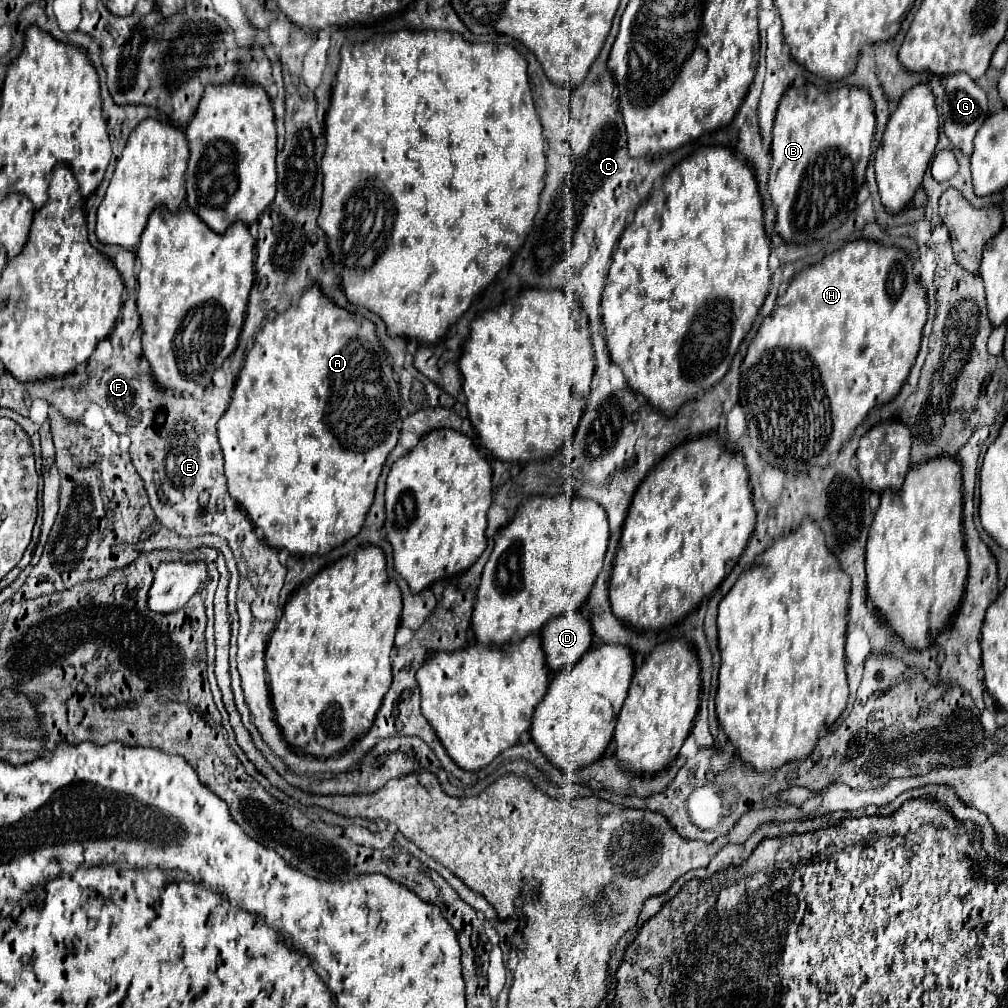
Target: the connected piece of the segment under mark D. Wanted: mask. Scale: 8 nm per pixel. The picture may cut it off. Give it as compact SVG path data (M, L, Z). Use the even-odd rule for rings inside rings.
M579 611L551 619L541 631L541 649L545 651L547 667L551 671L573 667L589 649L591 639L593 631L589 621Z

